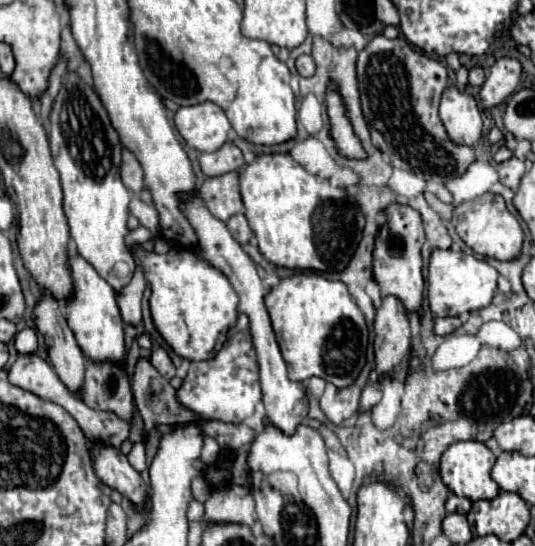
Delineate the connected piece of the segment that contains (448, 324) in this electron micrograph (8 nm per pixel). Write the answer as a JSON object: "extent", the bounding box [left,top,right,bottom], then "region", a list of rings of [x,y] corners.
{"extent":[434,317,462,335],"region":[[[438,317],[434,319],[434,331],[438,335],[450,335],[462,325],[458,317]]]}

